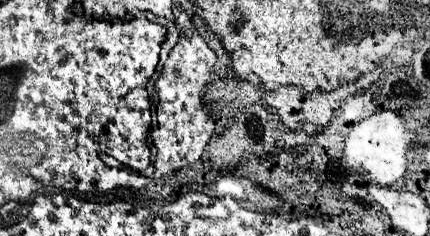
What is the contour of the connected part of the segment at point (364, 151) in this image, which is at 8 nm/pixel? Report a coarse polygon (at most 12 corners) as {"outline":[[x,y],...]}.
{"outline":[[396,111],[358,121],[344,165],[378,185],[408,169],[414,135]]}

